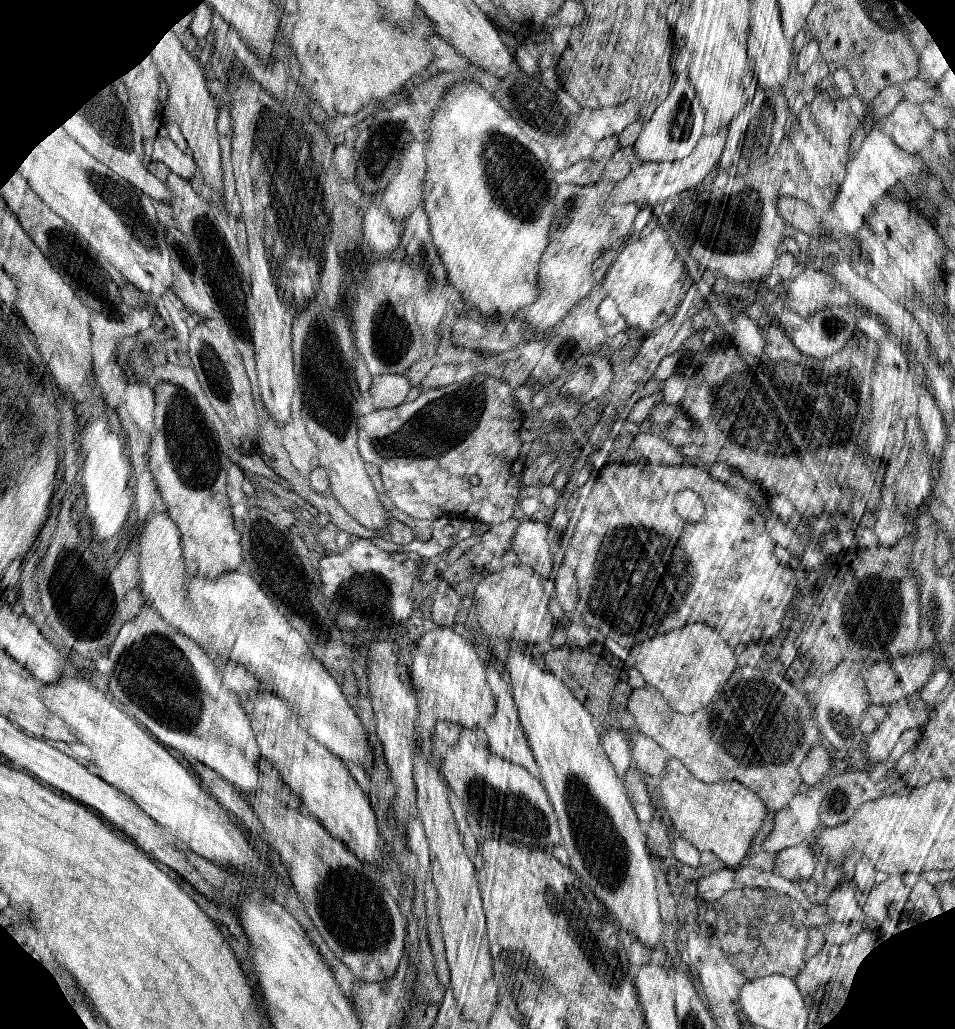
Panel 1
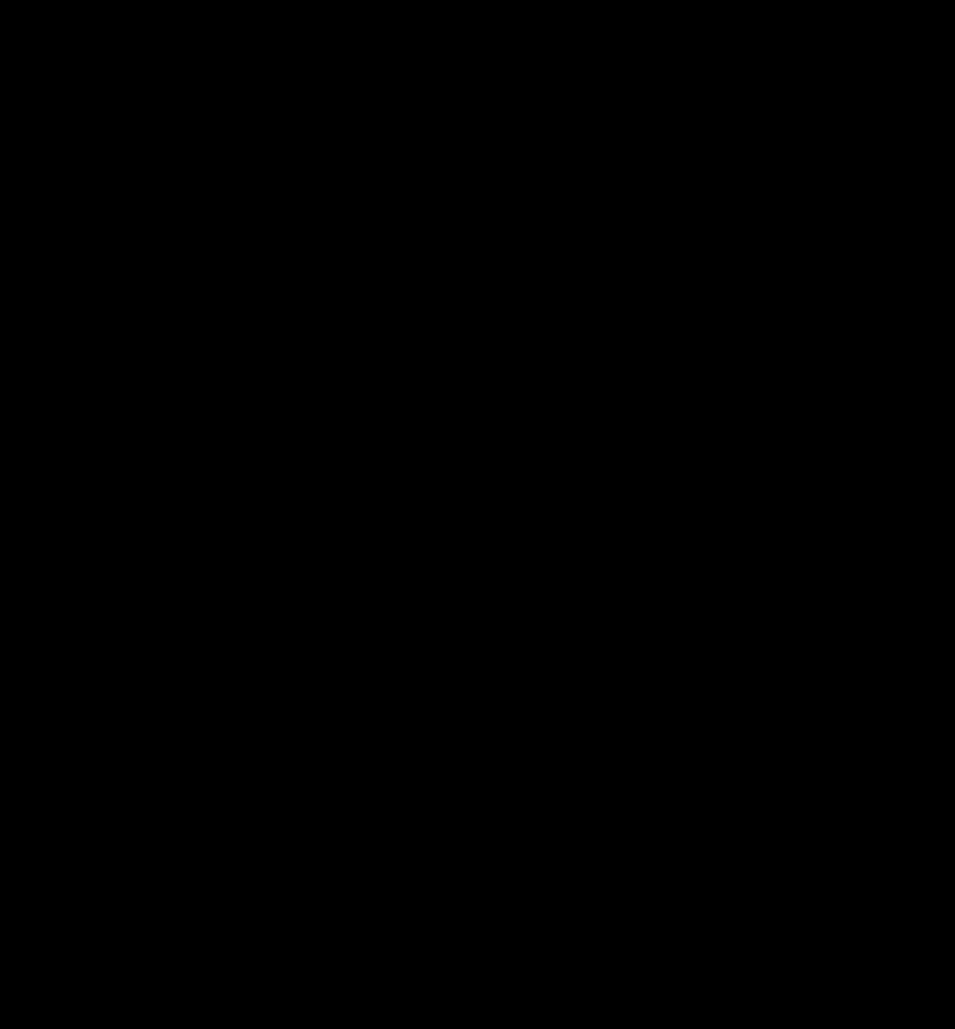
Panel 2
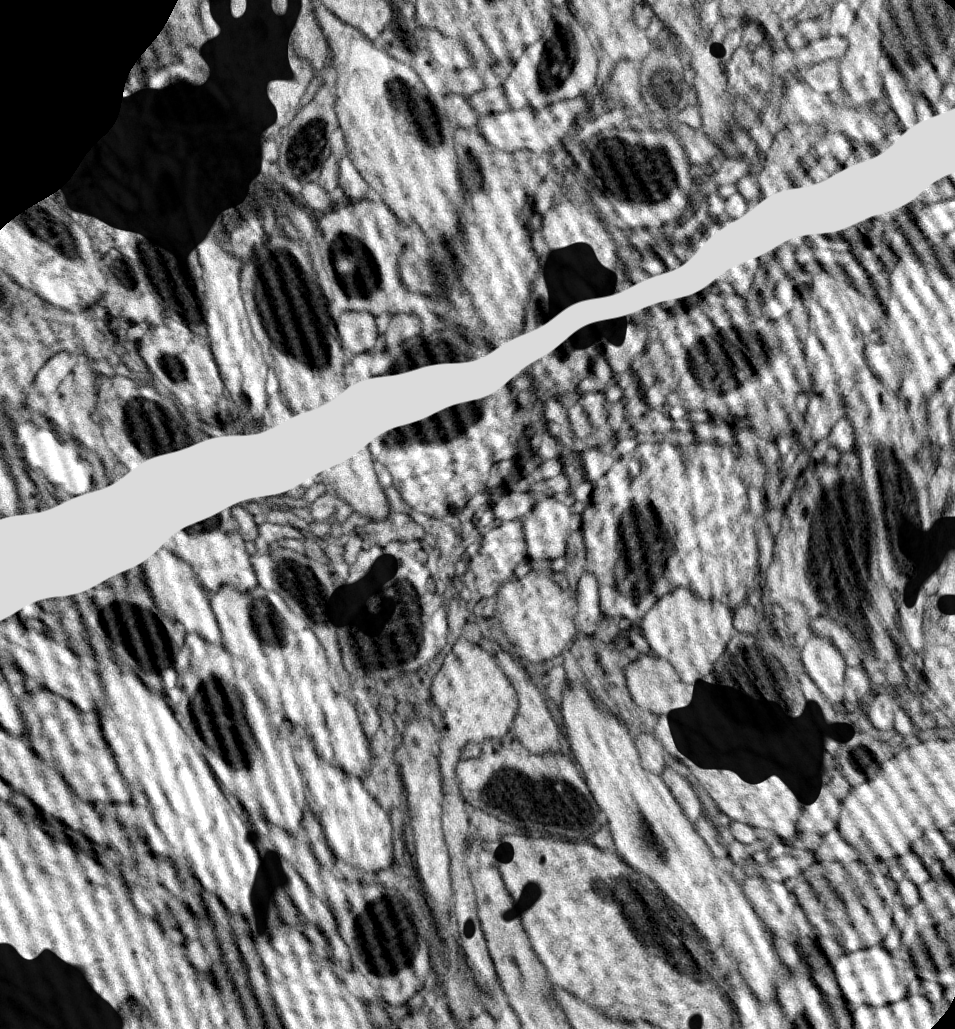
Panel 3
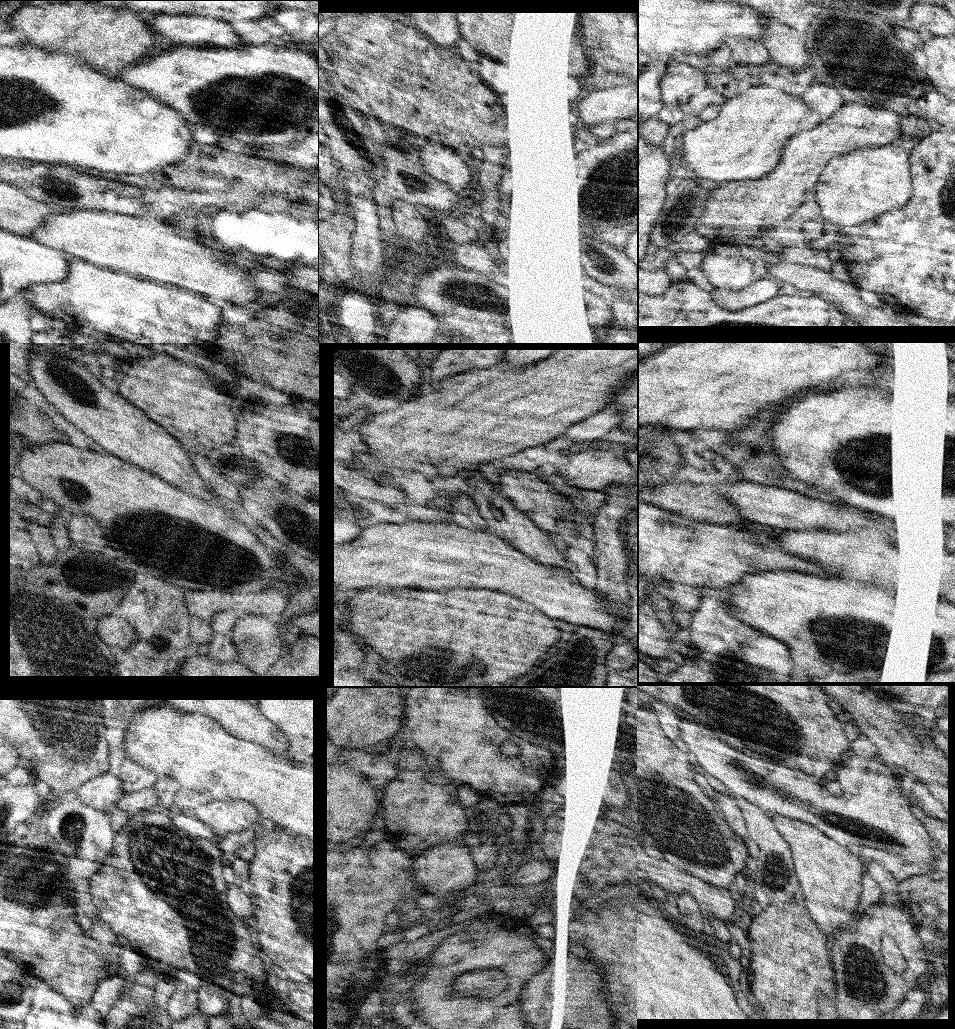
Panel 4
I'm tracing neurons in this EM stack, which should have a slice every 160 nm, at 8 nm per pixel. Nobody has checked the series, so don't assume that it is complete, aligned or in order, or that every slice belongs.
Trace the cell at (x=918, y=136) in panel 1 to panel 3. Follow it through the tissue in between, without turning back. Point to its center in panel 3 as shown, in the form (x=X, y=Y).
(x=824, y=76)

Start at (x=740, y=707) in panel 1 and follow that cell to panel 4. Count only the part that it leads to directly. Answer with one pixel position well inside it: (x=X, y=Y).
(x=738, y=212)

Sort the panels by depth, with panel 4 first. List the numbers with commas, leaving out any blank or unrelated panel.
4, 3, 1

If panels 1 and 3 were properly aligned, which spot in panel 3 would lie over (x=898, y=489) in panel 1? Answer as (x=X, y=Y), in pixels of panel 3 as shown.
(x=853, y=389)

